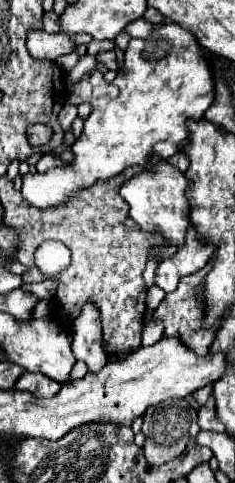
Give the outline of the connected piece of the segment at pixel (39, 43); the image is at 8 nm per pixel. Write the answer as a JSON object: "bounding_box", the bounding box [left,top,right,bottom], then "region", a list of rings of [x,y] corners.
{"bounding_box":[27,30,75,60],"region":[[[29,30],[27,32],[27,50],[29,50],[29,54],[33,58],[55,60],[55,58],[59,58],[63,54],[73,52],[75,44],[63,32],[49,34],[45,30]]]}

